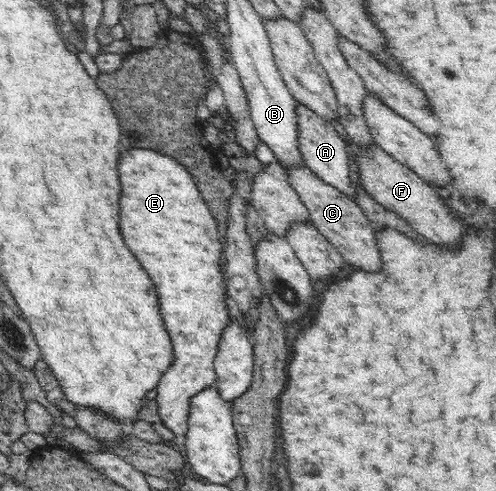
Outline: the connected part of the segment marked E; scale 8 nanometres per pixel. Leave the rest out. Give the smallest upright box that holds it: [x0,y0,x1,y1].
[119,149,233,443]

